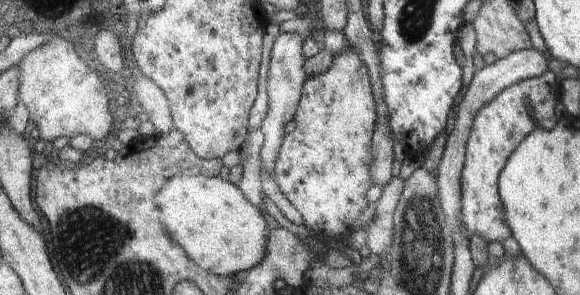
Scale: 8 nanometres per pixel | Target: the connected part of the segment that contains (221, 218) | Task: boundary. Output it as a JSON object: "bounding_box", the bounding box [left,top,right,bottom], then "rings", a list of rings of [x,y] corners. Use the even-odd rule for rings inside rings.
{"bounding_box":[158,175,271,277],"rings":[[[176,175],[166,183],[164,191],[160,191],[158,203],[174,241],[206,272],[222,277],[236,276],[263,263],[271,232],[268,215],[264,215],[237,184],[224,181],[220,176]],[[168,185],[176,185],[176,189],[170,191]]]}

